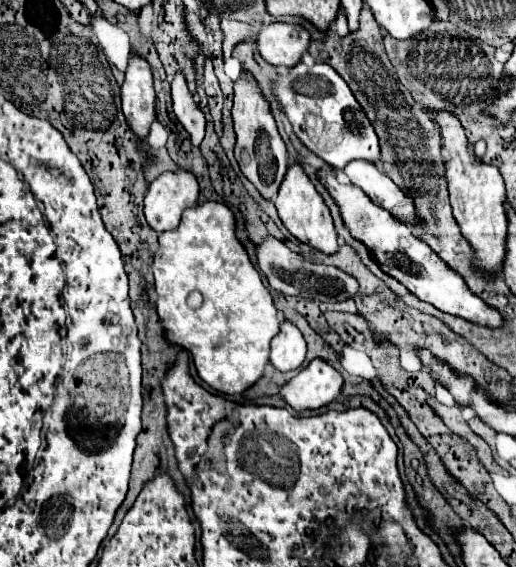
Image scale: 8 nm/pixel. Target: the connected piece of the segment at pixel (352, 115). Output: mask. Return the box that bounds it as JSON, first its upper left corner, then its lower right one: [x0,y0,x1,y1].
[272,63,380,169]

